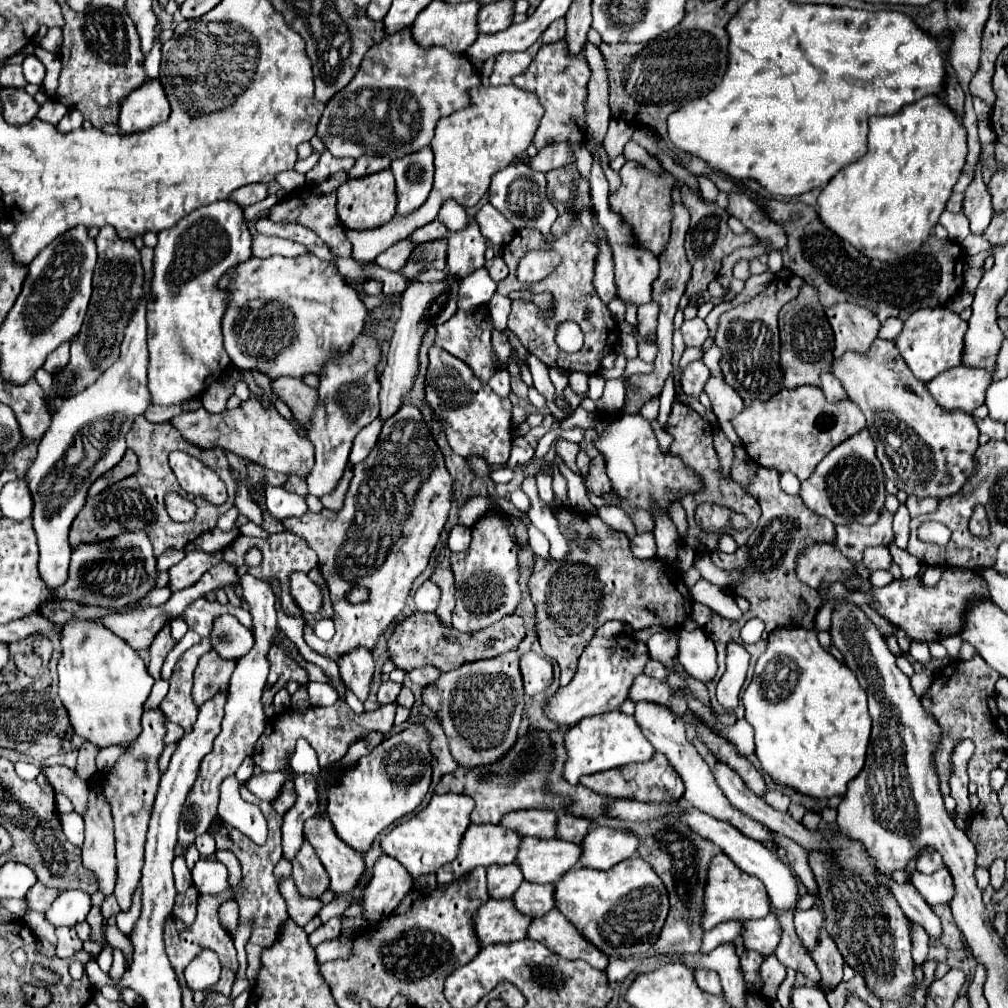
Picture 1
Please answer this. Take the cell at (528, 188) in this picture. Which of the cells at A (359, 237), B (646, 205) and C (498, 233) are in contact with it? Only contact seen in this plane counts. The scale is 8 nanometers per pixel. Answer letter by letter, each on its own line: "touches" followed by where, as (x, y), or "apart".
A: touches (499, 170)
B: apart
C: touches (503, 215)

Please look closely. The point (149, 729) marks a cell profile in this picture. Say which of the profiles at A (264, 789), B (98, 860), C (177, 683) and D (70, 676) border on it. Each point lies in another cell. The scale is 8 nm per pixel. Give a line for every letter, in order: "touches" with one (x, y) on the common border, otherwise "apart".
A: apart
B: touches (113, 832)
C: touches (162, 712)
D: touches (140, 731)

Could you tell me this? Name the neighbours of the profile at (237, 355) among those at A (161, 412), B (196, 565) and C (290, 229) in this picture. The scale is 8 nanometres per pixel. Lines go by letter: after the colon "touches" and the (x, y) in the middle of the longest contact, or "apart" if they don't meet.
A: apart
B: apart
C: touches (319, 258)

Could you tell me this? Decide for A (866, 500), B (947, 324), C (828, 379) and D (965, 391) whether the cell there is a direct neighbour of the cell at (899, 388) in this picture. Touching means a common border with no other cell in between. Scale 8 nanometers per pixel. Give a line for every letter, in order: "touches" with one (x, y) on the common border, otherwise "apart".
A: touches (875, 451)
B: touches (907, 364)
C: touches (841, 383)
D: touches (942, 406)

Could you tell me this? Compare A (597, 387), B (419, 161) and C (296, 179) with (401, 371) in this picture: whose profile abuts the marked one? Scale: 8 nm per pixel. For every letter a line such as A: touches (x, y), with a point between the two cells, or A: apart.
A: apart
B: apart
C: apart

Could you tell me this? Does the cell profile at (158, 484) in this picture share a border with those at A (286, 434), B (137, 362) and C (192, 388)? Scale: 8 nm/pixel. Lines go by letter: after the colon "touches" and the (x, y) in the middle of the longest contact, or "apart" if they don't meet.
A: touches (194, 443)
B: touches (72, 523)
C: apart

